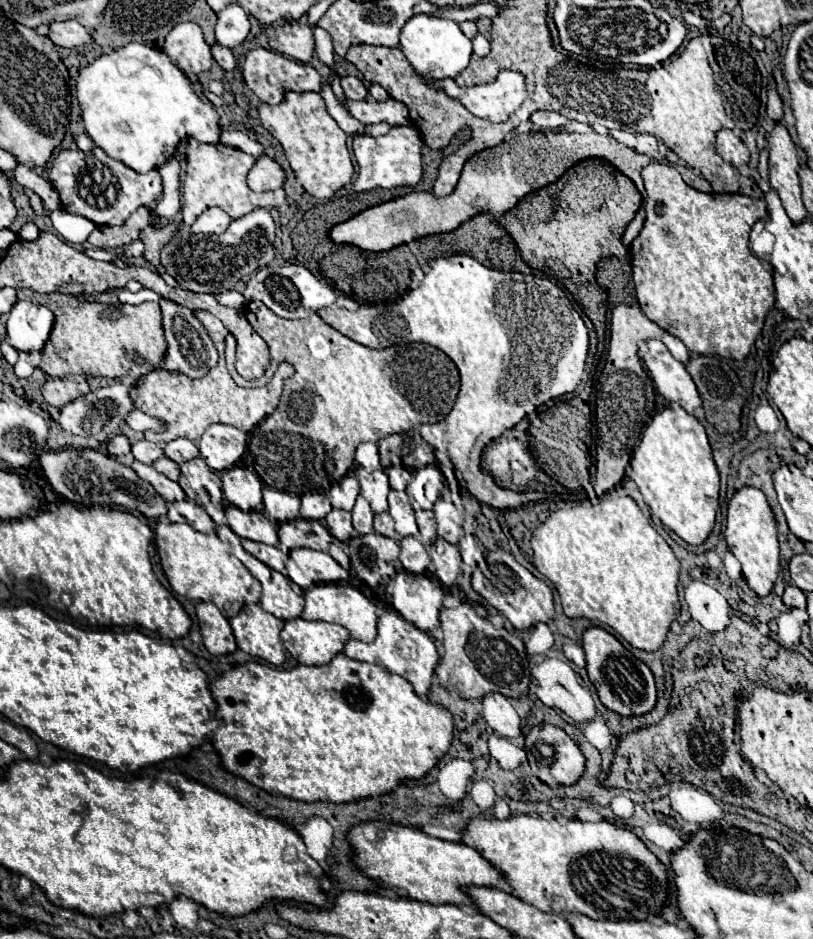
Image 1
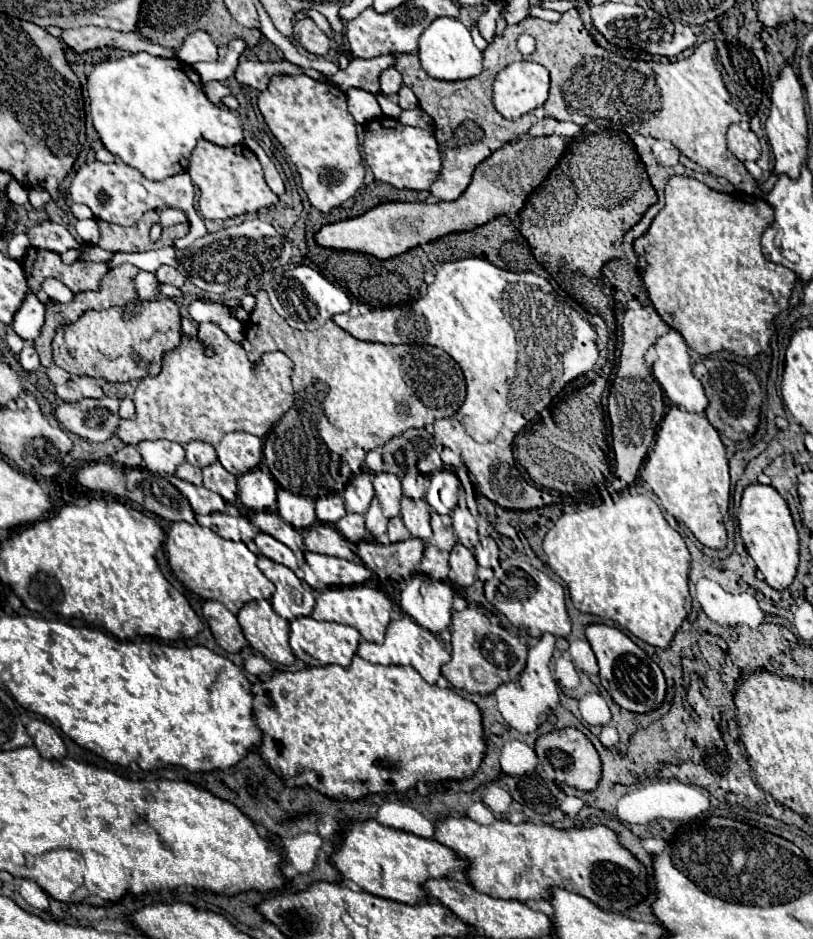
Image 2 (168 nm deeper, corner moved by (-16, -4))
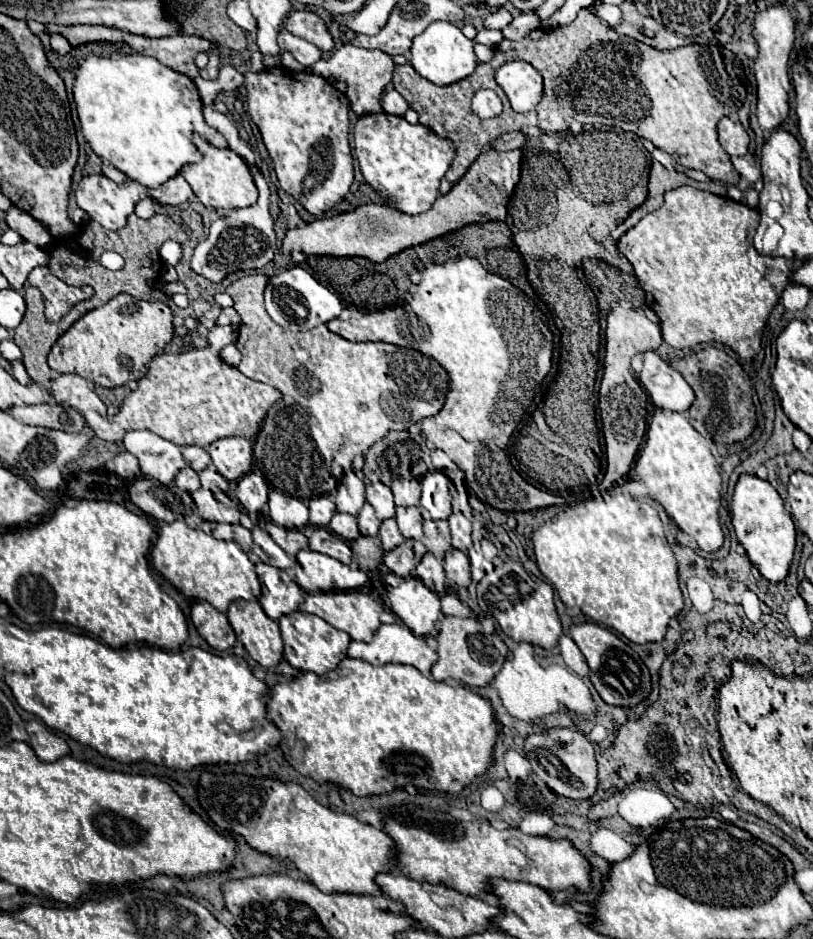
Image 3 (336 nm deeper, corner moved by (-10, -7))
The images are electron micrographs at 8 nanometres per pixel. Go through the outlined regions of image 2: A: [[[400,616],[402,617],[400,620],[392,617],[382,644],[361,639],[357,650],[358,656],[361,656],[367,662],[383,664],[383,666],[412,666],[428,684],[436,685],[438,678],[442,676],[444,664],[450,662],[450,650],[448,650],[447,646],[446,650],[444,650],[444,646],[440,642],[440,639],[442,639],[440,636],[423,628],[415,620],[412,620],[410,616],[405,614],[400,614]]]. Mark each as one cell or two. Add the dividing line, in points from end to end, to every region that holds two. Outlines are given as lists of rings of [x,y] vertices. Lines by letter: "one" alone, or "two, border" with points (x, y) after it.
A: one

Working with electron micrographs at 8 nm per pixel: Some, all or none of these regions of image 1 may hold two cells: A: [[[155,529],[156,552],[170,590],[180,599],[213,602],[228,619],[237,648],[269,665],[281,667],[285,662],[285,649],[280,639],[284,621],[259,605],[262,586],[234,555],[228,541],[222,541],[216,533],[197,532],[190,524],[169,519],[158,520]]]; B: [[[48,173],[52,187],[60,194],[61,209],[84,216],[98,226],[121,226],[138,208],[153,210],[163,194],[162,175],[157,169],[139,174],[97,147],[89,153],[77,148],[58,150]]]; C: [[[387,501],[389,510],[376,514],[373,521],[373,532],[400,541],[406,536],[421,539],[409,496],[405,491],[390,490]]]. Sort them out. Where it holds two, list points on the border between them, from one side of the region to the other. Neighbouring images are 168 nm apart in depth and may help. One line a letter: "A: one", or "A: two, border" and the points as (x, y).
A: two, border (258, 603), (246, 603), (228, 619)
B: one
C: two, border (387, 510), (393, 521), (395, 531), (401, 537)

